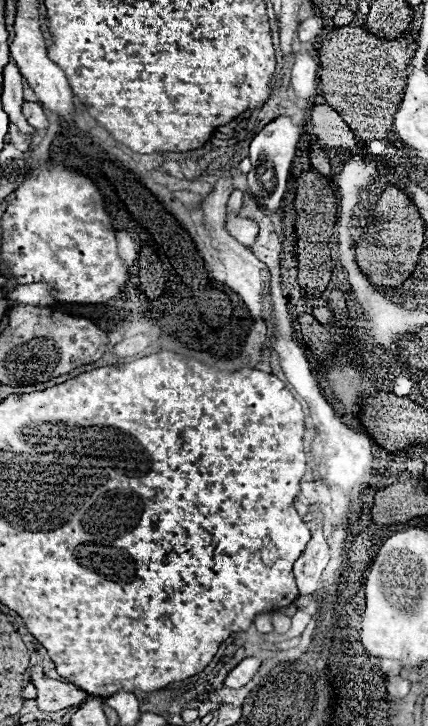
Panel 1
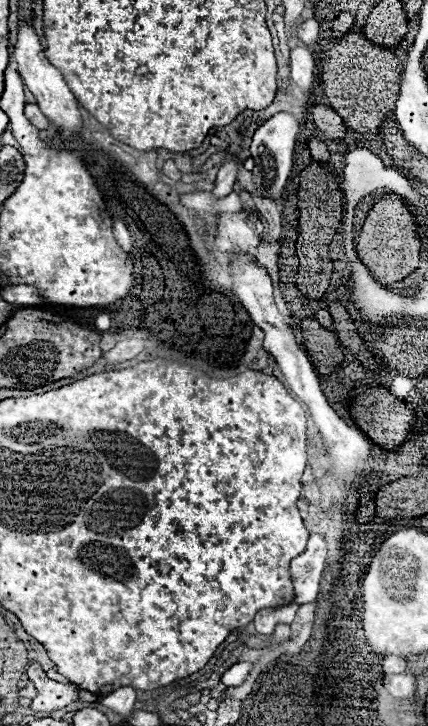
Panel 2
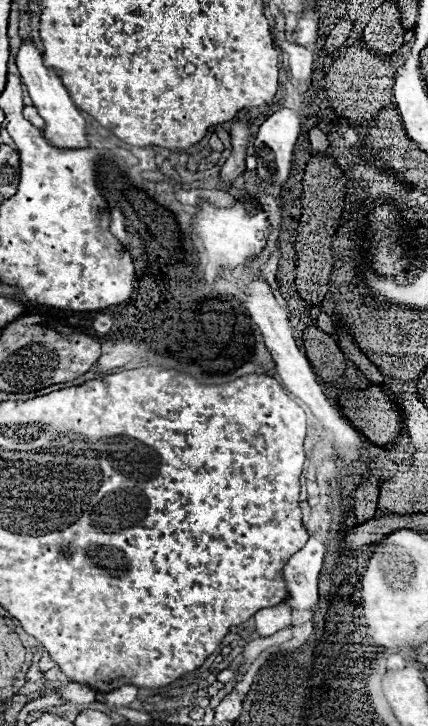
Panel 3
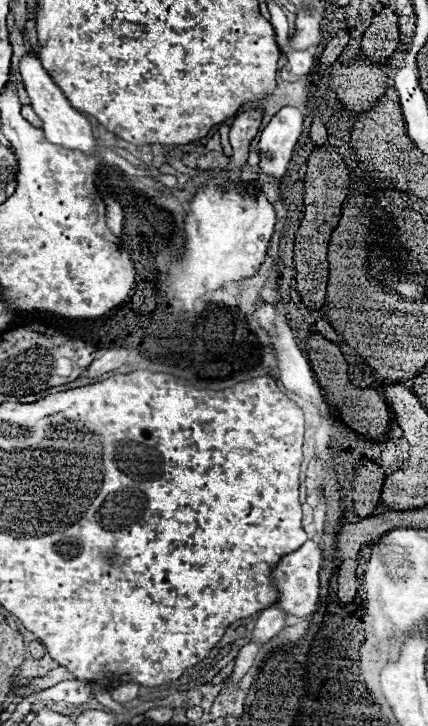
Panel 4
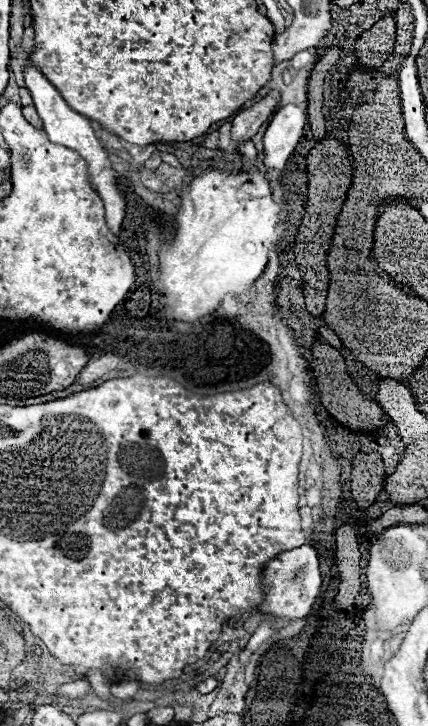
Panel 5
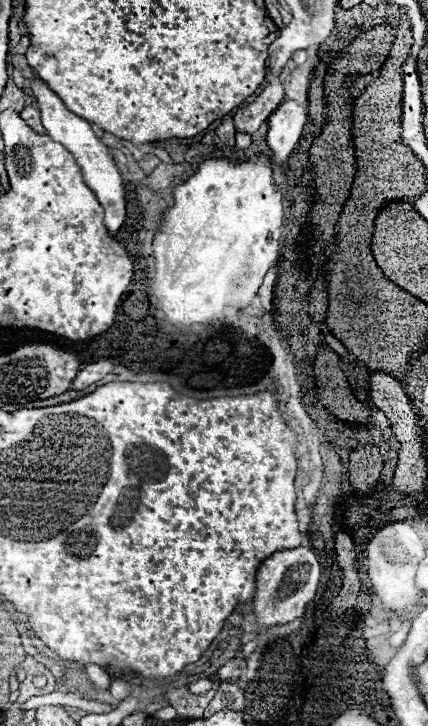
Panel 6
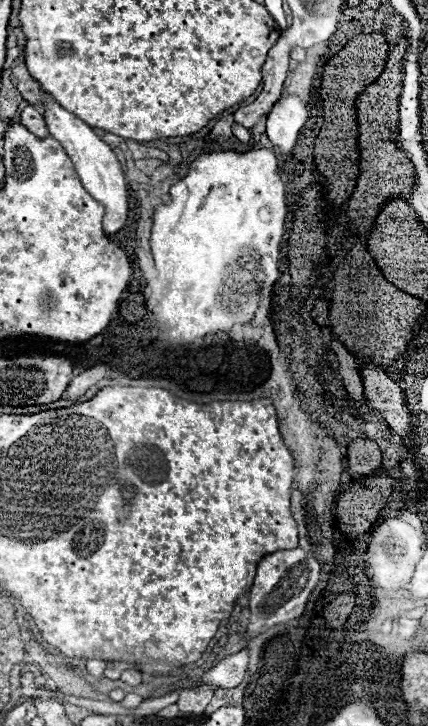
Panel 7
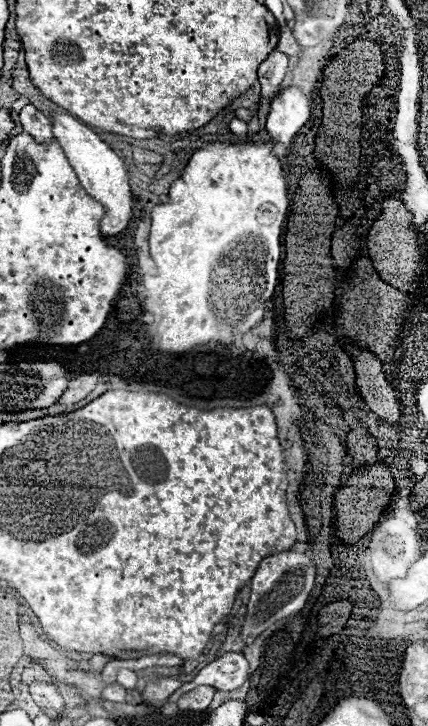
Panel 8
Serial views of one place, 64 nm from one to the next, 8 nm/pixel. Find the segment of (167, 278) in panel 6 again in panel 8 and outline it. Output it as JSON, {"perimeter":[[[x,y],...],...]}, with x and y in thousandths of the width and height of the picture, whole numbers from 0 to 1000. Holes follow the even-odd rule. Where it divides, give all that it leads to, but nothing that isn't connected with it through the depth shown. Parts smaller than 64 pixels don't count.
{"perimeter":[[[491,198],[444,218],[425,245],[397,256],[397,278],[355,287],[350,350],[369,377],[336,380],[332,391],[341,397],[336,427],[360,438],[346,455],[374,485],[439,485],[495,468],[537,474],[542,457],[579,457],[612,441],[617,419],[650,388],[659,309],[678,284],[654,240],[659,229],[636,212],[636,198]]]}

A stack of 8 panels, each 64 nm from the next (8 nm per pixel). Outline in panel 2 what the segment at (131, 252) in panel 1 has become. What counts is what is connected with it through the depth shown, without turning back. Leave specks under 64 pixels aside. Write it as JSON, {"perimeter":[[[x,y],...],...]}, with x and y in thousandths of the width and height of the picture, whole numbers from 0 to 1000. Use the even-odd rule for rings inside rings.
{"perimeter":[[[266,300],[266,325],[294,350],[308,350],[308,325],[280,300]]]}

